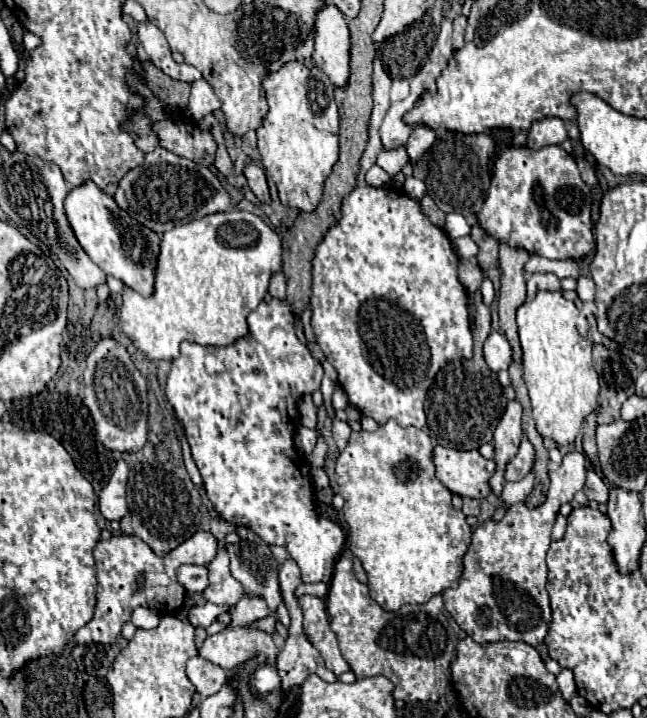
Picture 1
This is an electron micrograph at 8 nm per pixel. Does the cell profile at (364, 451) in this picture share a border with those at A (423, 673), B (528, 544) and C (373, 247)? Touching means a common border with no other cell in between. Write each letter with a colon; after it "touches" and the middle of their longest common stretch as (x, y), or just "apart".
A: touches (401, 605)
B: touches (462, 564)
C: touches (401, 425)

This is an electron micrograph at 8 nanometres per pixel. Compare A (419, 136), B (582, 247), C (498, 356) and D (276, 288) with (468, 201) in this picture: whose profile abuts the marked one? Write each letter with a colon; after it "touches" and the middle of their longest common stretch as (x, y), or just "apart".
A: touches (427, 147)
B: touches (489, 183)
C: apart
D: apart

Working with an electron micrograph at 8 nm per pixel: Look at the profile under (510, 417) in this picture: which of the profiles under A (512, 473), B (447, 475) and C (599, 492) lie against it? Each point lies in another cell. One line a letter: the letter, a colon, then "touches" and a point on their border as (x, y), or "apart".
A: touches (510, 459)
B: touches (492, 476)
C: apart

